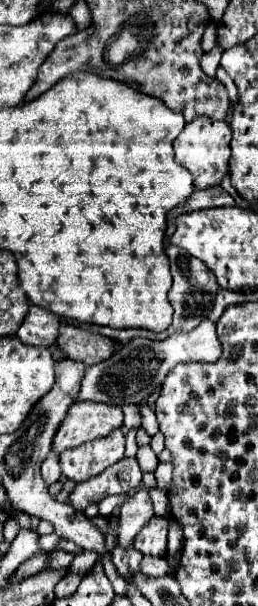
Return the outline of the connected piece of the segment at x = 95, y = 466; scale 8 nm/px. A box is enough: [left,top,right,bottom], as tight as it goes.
[60,429,124,481]

